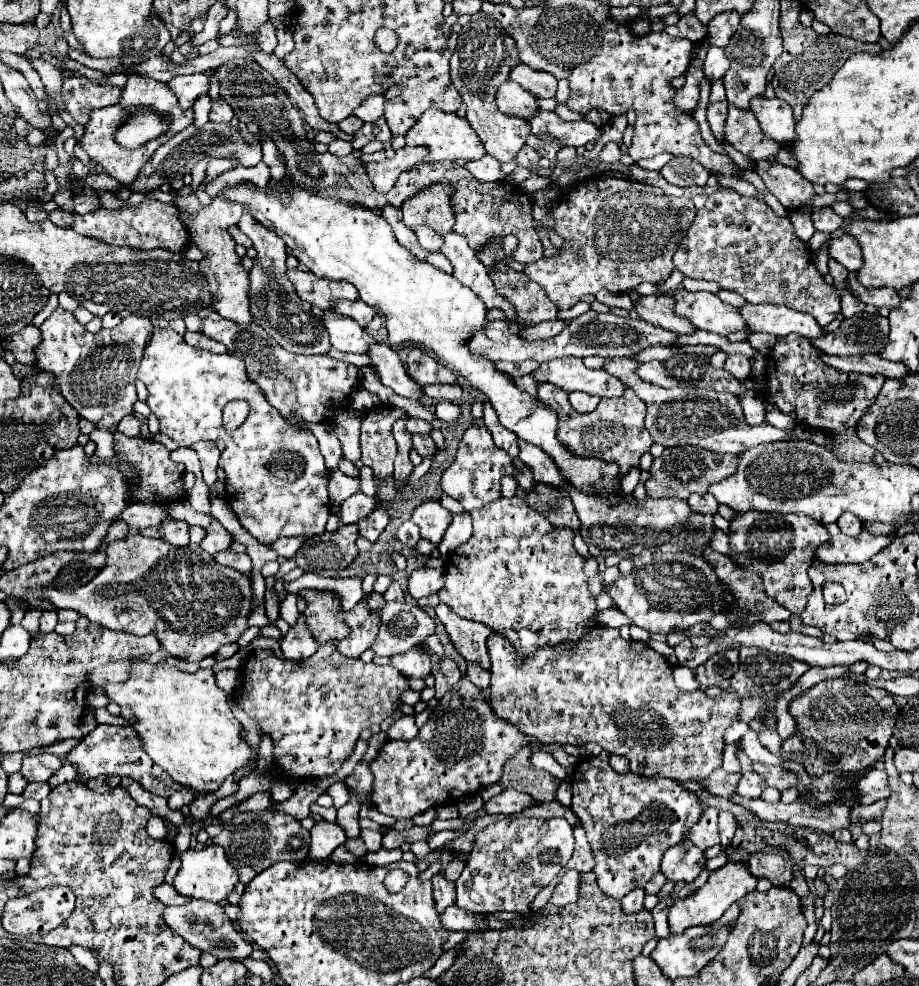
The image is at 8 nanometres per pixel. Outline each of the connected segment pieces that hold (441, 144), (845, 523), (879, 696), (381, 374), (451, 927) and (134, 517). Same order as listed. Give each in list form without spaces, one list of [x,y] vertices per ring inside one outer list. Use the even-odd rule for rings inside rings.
[[[427,110],[423,116],[415,122],[415,126],[405,134],[407,144],[413,146],[427,146],[431,150],[429,160],[439,162],[439,160],[479,160],[485,156],[485,146],[479,138],[479,134],[471,128],[467,118],[459,118],[457,114],[451,112],[439,112],[439,110]]]
[[[843,512],[841,516],[839,516],[839,520],[837,520],[837,526],[841,528],[841,532],[843,534],[847,534],[847,536],[857,536],[857,532],[861,530],[861,520],[857,518],[857,516],[851,516],[851,512]]]
[[[841,676],[841,678],[823,680],[813,688],[805,690],[789,704],[789,712],[797,720],[799,728],[803,728],[803,732],[807,732],[807,736],[811,736],[815,742],[819,742],[819,748],[827,748],[829,752],[835,752],[841,758],[839,764],[831,764],[831,766],[823,764],[821,760],[815,762],[815,756],[811,756],[803,748],[799,740],[799,732],[795,732],[789,740],[783,742],[785,758],[789,758],[791,752],[803,752],[805,770],[813,776],[835,772],[835,768],[839,768],[839,772],[863,774],[871,770],[877,762],[881,762],[885,756],[895,726],[897,704],[887,690],[879,690],[867,684],[857,684]]]
[[[373,344],[367,350],[367,356],[371,358],[369,366],[375,370],[383,386],[393,388],[397,394],[405,398],[413,398],[413,400],[421,398],[423,392],[419,390],[419,384],[415,384],[415,380],[407,376],[403,362],[399,360],[397,352],[389,348],[389,344]]]
[[[449,906],[443,914],[441,914],[441,924],[447,932],[467,932],[467,930],[475,930],[475,928],[487,928],[483,922],[475,922],[471,912],[463,912],[461,908]]]
[[[129,504],[117,520],[125,522],[133,530],[143,530],[149,526],[159,526],[169,514],[167,508],[155,508],[155,504]]]

